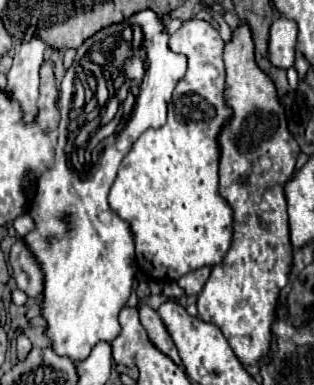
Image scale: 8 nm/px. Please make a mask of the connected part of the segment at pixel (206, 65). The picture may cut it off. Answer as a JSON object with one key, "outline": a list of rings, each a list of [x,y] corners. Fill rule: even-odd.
{"outline":[[[192,18],[172,34],[170,48],[188,58],[188,70],[178,82],[168,120],[158,130],[146,130],[122,160],[108,202],[130,224],[138,268],[162,282],[176,282],[202,266],[218,264],[232,240],[232,210],[218,194],[218,130],[232,110],[222,98],[224,40],[210,22]]]}

